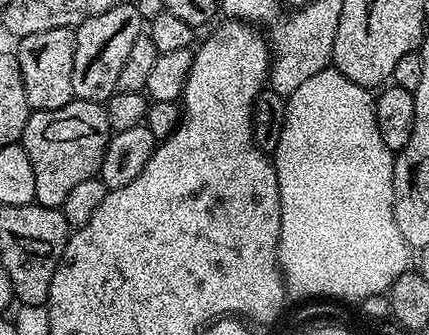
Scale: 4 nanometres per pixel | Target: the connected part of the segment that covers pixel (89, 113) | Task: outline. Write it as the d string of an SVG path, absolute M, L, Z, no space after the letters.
M75 98L56 110L31 111L20 143L36 174L35 201L45 208L61 208L64 198L68 198L78 183L95 179L111 135L102 104Z

